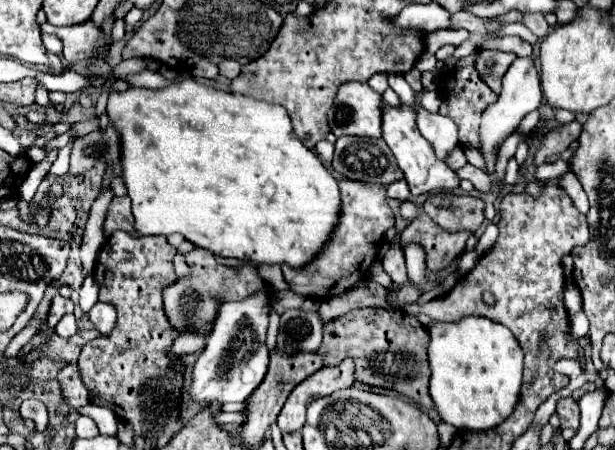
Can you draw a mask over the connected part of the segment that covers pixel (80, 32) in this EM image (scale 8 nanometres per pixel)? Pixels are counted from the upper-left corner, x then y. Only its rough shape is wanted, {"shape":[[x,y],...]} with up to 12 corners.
{"shape":[[90,21],[72,27],[44,23],[62,39],[68,63],[94,57],[104,45]]}

